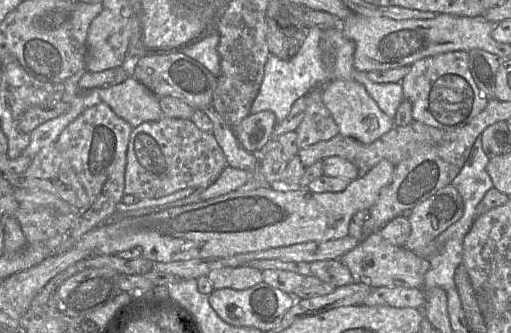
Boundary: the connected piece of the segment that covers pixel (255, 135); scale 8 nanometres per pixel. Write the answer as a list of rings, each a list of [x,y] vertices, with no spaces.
[[[265,110],[248,115],[233,128],[233,131],[243,148],[253,153],[261,150],[272,139],[276,124],[275,114]]]

